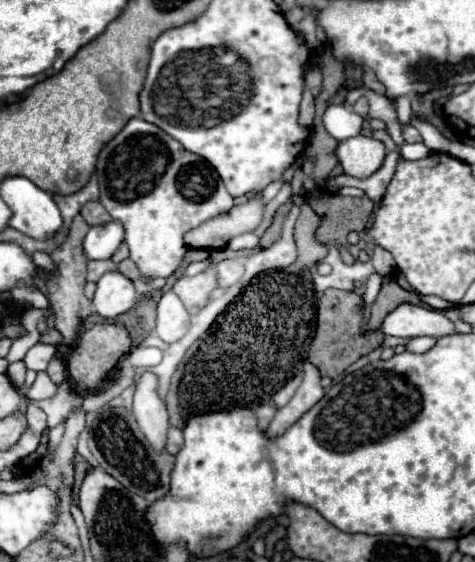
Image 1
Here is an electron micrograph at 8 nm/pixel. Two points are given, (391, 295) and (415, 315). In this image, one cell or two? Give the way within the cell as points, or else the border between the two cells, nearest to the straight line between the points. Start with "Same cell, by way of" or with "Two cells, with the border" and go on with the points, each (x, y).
Two cells, with the border (379, 330), (384, 318), (398, 306), (405, 303), (426, 306)

